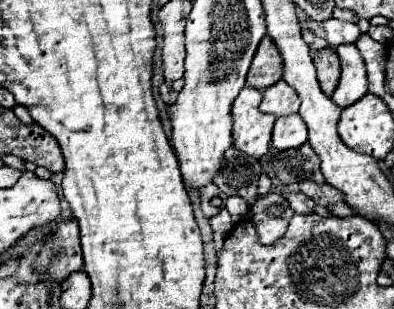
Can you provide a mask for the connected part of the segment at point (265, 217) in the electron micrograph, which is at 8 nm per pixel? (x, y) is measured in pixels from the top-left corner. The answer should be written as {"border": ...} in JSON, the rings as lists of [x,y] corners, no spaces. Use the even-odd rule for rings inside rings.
{"border":[[[275,192],[259,198],[249,210],[249,218],[257,228],[261,244],[273,244],[279,240],[279,236],[285,234],[293,214],[295,212],[289,208],[287,200]]]}

